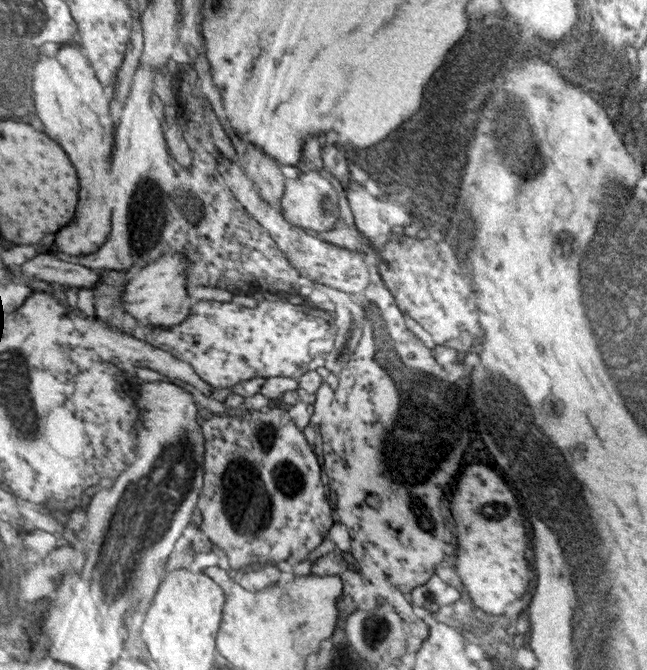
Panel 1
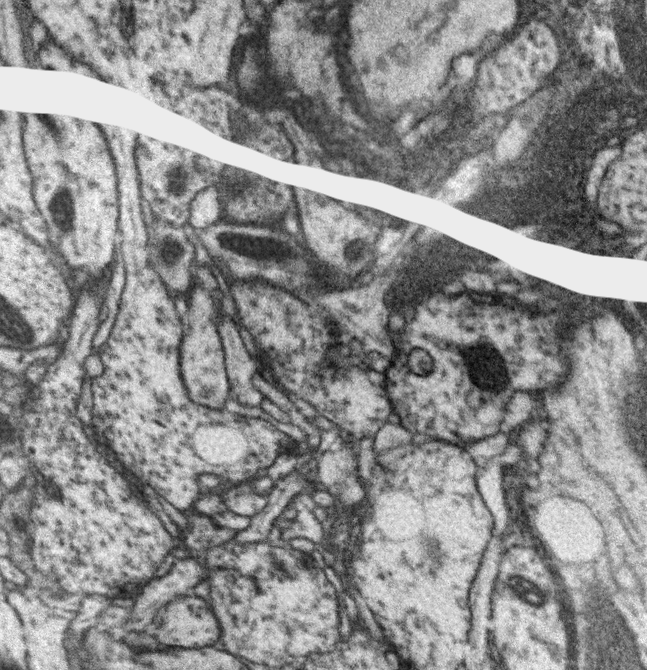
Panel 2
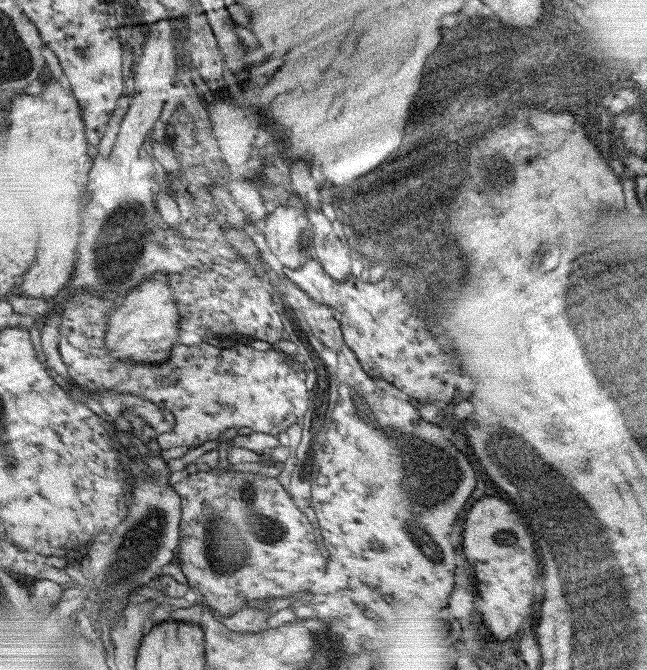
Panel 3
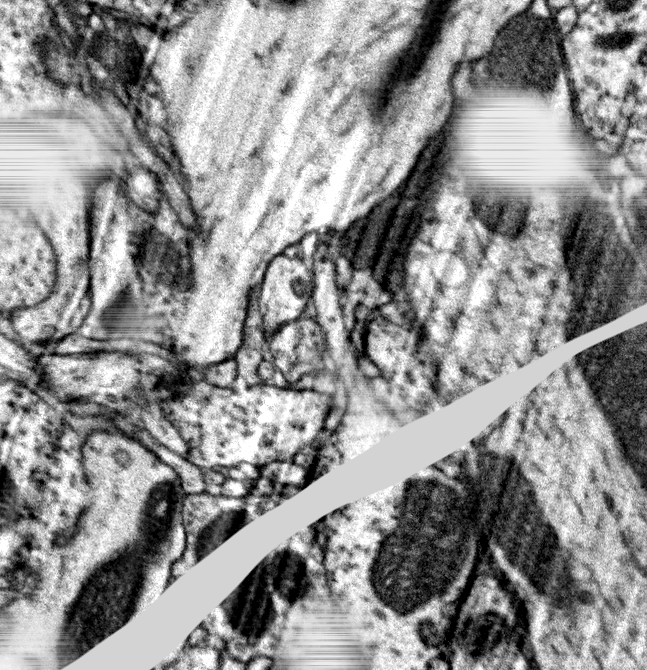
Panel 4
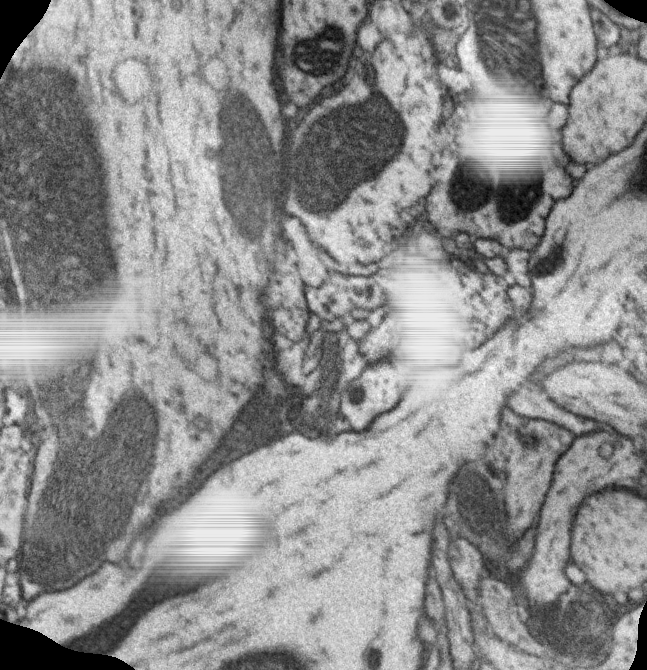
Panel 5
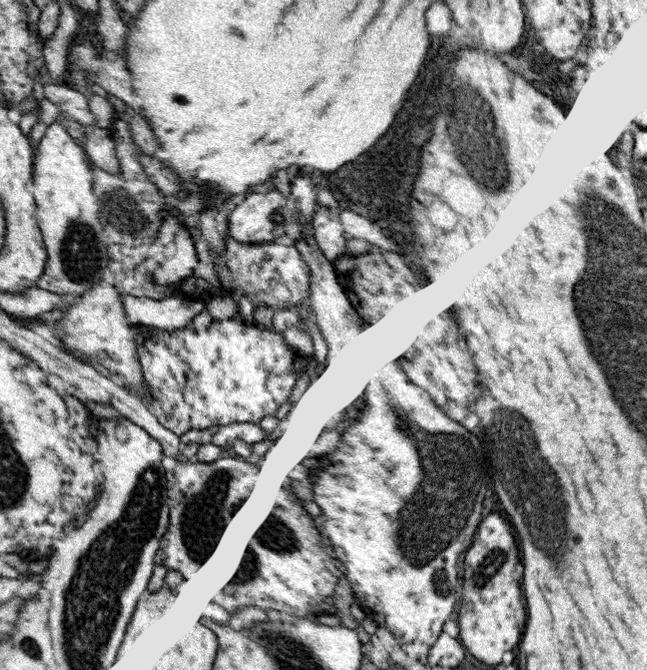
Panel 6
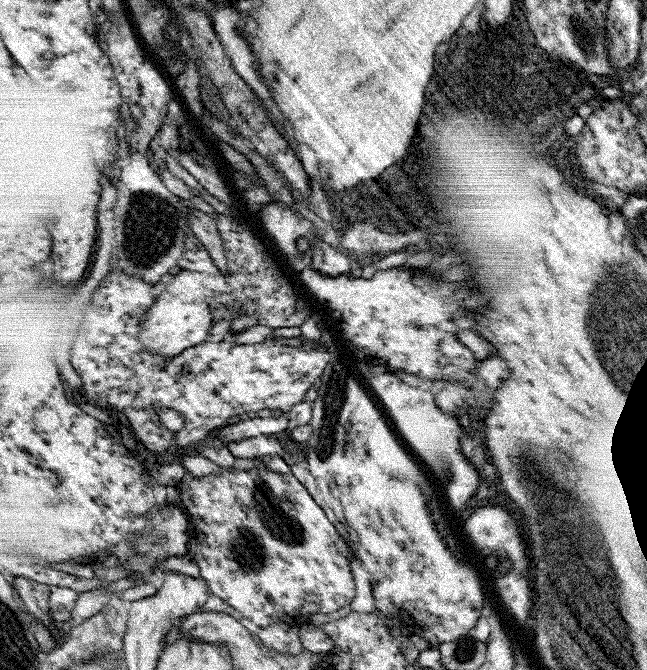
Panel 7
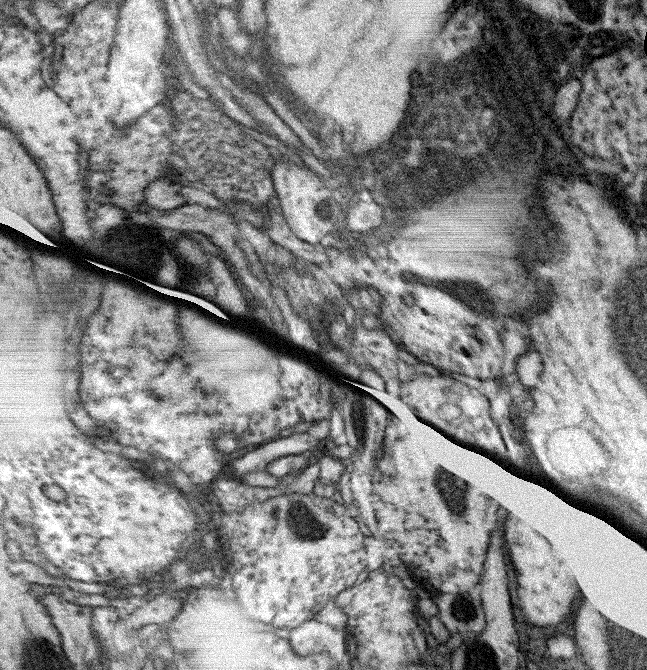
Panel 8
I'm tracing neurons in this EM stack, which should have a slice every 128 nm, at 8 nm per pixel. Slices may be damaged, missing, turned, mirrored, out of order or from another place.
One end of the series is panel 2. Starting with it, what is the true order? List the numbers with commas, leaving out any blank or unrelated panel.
2, 8, 7, 3, 1, 6, 4, 5

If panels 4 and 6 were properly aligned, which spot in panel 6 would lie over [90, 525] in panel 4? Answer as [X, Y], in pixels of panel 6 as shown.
[87, 503]

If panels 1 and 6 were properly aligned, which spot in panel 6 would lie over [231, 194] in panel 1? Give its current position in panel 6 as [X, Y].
[183, 207]

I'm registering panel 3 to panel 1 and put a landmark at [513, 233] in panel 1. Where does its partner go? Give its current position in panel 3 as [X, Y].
[474, 263]

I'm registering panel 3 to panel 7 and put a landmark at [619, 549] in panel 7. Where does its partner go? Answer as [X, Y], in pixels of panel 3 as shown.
[626, 533]

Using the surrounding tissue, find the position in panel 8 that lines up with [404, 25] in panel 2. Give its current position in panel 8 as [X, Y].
[342, 20]

